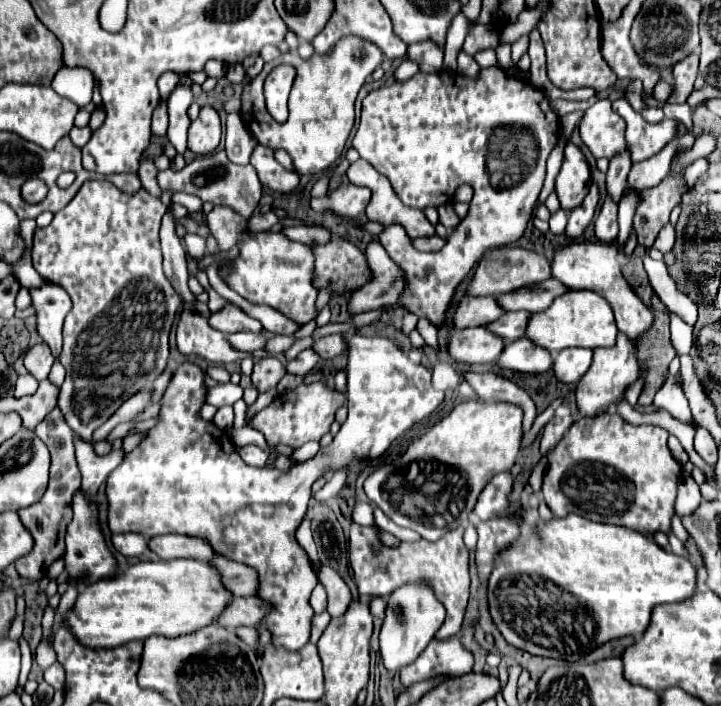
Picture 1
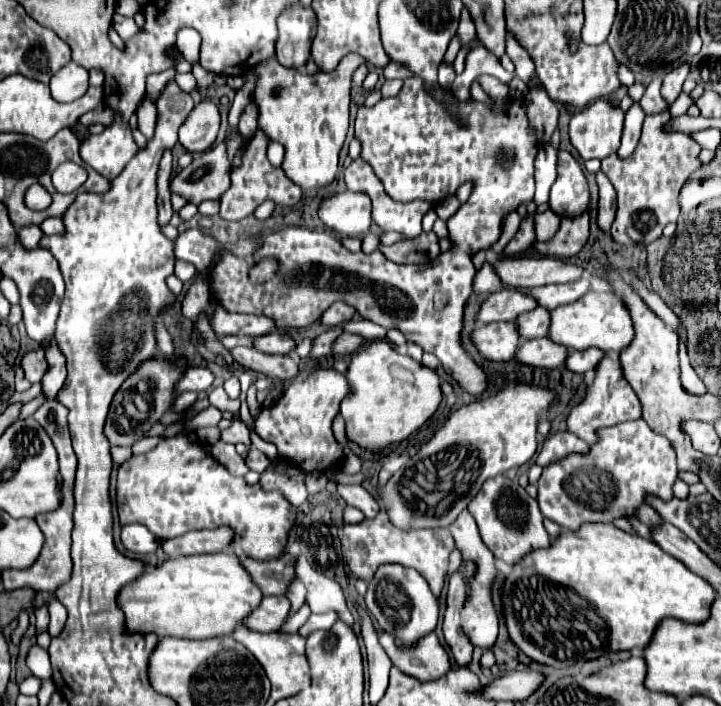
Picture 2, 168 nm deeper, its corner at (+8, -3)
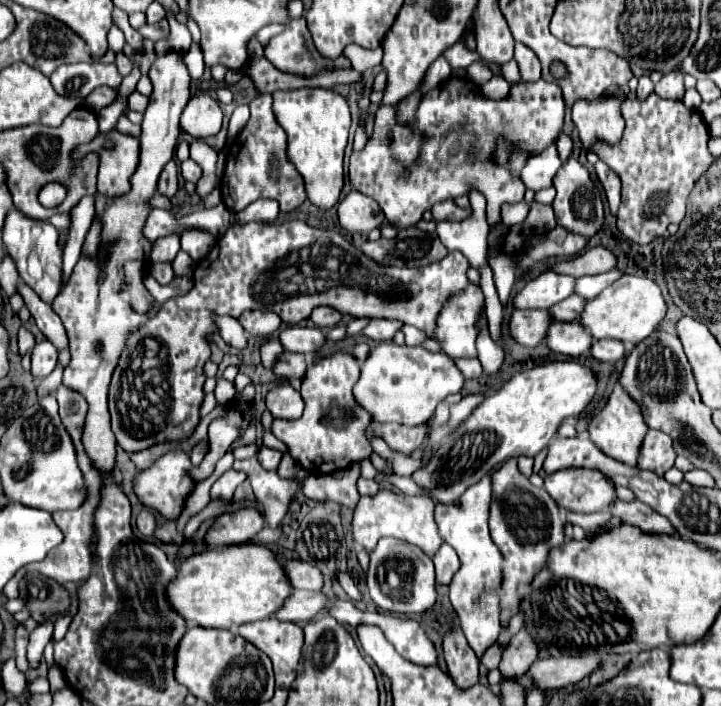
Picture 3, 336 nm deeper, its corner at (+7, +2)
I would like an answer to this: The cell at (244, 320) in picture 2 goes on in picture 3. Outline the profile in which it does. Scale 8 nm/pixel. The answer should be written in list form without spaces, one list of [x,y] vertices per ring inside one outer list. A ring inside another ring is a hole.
[[[265,309],[247,311],[239,317],[239,321],[243,329],[253,337],[271,337],[281,327],[279,315],[273,311],[265,311]]]

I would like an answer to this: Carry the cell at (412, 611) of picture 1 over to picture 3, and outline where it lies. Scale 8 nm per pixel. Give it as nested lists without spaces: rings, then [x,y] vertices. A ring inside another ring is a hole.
[[[393,537],[379,539],[375,551],[371,553],[371,563],[367,569],[367,587],[371,599],[379,607],[401,613],[423,613],[435,603],[437,595],[433,561],[415,545],[407,545],[405,541],[395,541]]]

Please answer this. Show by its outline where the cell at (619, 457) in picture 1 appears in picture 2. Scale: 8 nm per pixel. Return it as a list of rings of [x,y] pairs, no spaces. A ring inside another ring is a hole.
[[[638,418],[598,430],[598,442],[586,454],[570,454],[562,462],[550,462],[538,480],[538,504],[544,518],[550,518],[564,530],[576,530],[582,522],[612,524],[622,516],[636,518],[638,506],[646,504],[646,494],[662,500],[672,498],[674,480],[674,448]]]

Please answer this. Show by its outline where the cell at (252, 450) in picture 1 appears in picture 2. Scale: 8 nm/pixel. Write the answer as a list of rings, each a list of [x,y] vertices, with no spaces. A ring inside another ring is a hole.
[[[250,448],[250,450],[248,450],[248,454],[246,454],[246,466],[248,466],[250,470],[254,470],[254,472],[264,472],[264,470],[268,468],[268,464],[270,464],[270,460],[268,460],[260,450],[256,450],[256,448]]]

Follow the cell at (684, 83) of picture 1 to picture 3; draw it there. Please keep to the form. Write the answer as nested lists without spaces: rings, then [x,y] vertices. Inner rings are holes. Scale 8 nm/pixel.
[[[673,69],[655,85],[655,93],[663,99],[683,99],[685,87],[683,87],[683,71]]]

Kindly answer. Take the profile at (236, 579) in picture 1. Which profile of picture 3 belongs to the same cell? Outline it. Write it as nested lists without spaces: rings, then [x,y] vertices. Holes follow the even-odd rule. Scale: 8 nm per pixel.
[[[301,559],[287,561],[285,563],[285,569],[287,569],[287,577],[289,577],[293,589],[321,591],[323,583],[325,583],[323,573],[315,565],[311,565],[307,561],[301,561]]]

